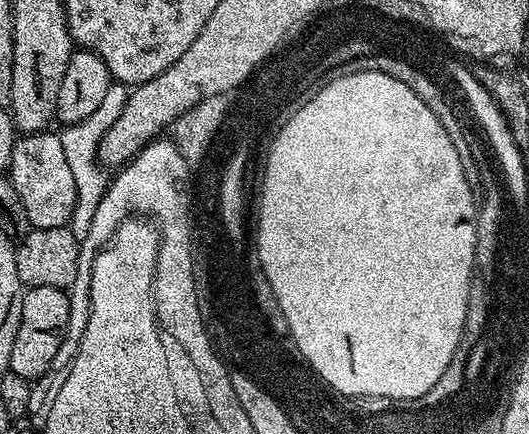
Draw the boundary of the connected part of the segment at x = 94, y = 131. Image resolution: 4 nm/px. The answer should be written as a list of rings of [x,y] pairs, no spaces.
[[[112,84],[109,92],[105,92],[105,96],[101,99],[101,105],[86,120],[75,122],[72,126],[63,126],[59,134],[61,148],[65,148],[65,161],[73,172],[73,184],[77,184],[75,211],[69,223],[73,236],[77,239],[81,240],[89,232],[93,212],[97,212],[97,204],[107,192],[109,178],[103,167],[99,165],[95,153],[101,136],[105,136],[105,132],[109,132],[109,124],[113,124],[113,120],[117,120],[117,116],[121,116],[121,108],[127,96],[128,91],[122,85]]]

